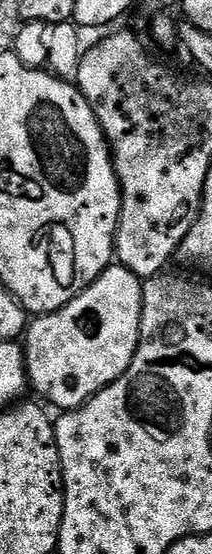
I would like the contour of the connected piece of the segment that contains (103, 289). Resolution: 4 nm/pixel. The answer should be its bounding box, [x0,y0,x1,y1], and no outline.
[22,264,143,411]

